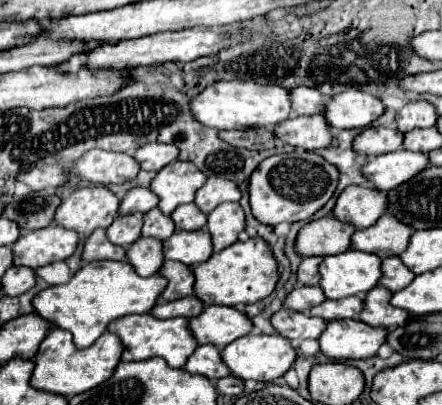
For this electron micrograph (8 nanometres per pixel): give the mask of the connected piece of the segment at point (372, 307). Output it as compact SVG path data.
M375 286L373 290L369 290L365 298L365 308L361 312L361 320L369 326L385 326L389 330L405 326L409 322L409 312L391 306L391 296L393 292L385 290L385 286Z

